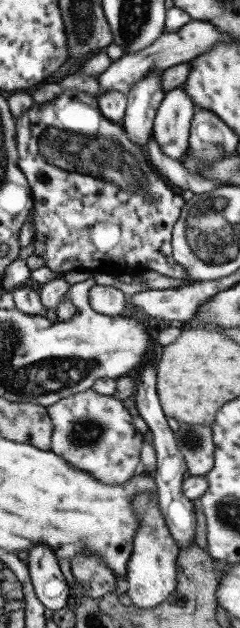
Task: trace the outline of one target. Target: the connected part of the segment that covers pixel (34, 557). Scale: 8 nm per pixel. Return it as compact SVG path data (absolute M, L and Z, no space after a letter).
M39 545L29 553L26 564L41 604L53 612L68 606L69 586L51 549Z

